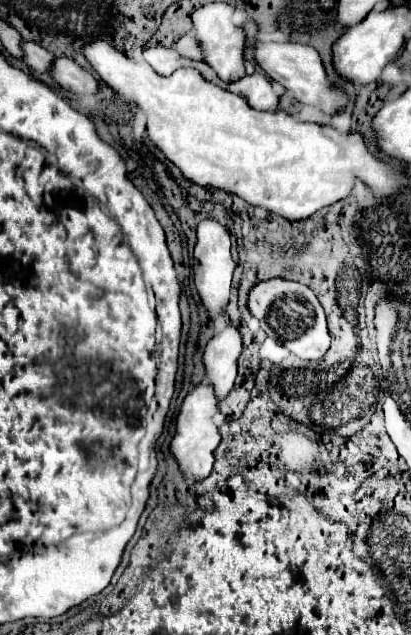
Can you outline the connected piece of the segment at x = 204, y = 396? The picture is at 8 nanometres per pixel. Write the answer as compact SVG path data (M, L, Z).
M202 381L196 387L190 389L190 393L186 395L182 409L178 413L178 421L176 421L176 437L172 441L172 453L178 459L180 471L188 473L188 477L192 477L194 481L200 481L204 477L210 475L212 465L214 465L214 451L218 449L222 435L214 423L214 415L218 413L218 397L212 389L210 383Z

